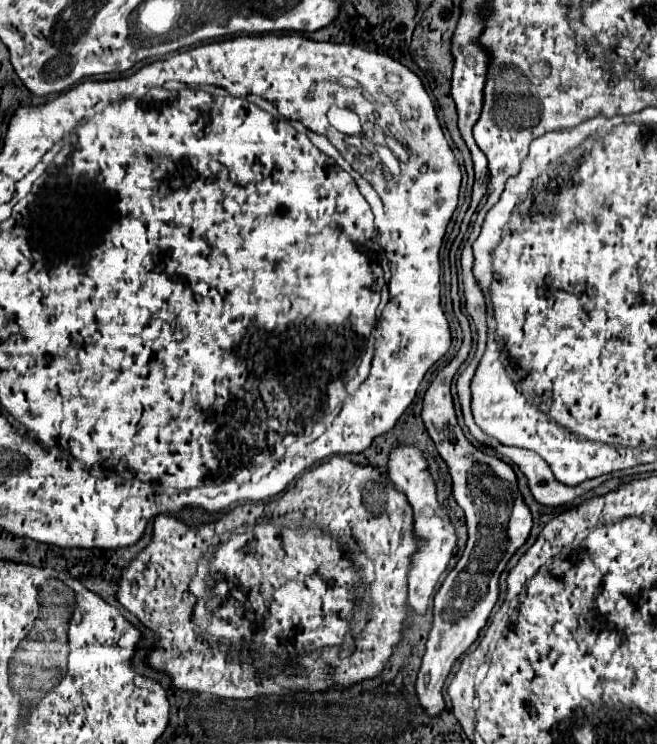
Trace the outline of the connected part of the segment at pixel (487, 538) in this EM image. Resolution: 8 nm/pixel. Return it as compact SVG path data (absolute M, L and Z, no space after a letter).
M453 282L453 312L463 330L463 344L457 356L437 374L429 390L423 398L423 412L421 418L429 436L433 438L439 456L445 460L451 480L453 480L453 498L465 512L465 522L469 528L469 540L463 556L459 558L457 566L447 574L439 592L435 594L433 602L433 630L427 640L427 652L423 656L423 666L417 676L417 698L421 708L427 712L429 718L437 718L445 710L445 702L441 696L445 678L451 672L453 662L469 650L469 646L477 640L481 628L485 626L497 598L499 598L499 576L511 556L525 544L531 532L531 512L523 502L517 476L509 464L505 464L497 456L487 456L479 448L475 448L463 434L457 424L453 398L451 398L451 380L459 366L465 362L471 350L471 330L469 320L459 306L457 282Z

